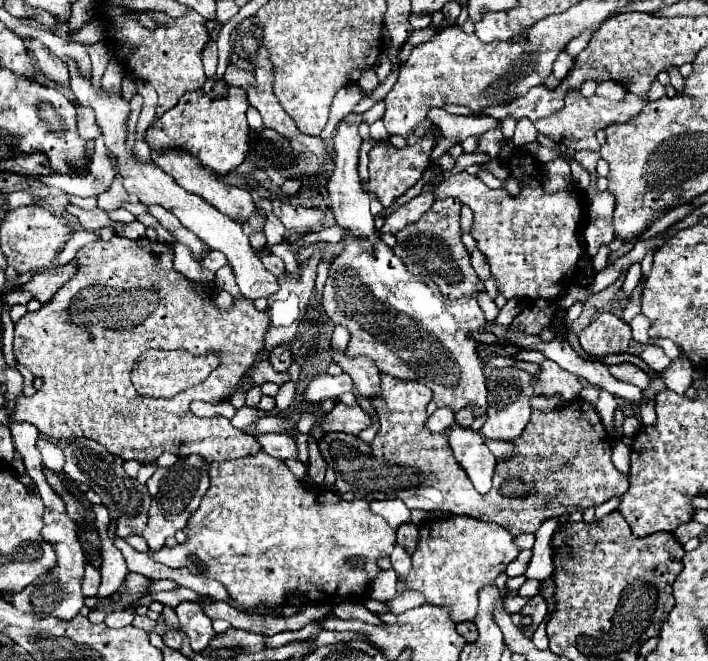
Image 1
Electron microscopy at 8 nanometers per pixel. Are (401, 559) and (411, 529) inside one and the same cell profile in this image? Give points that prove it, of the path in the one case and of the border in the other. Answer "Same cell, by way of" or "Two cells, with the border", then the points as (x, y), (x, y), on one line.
Two cells, with the border (397, 542), (401, 543), (405, 547), (405, 550), (408, 550), (410, 551), (410, 553), (412, 553)

